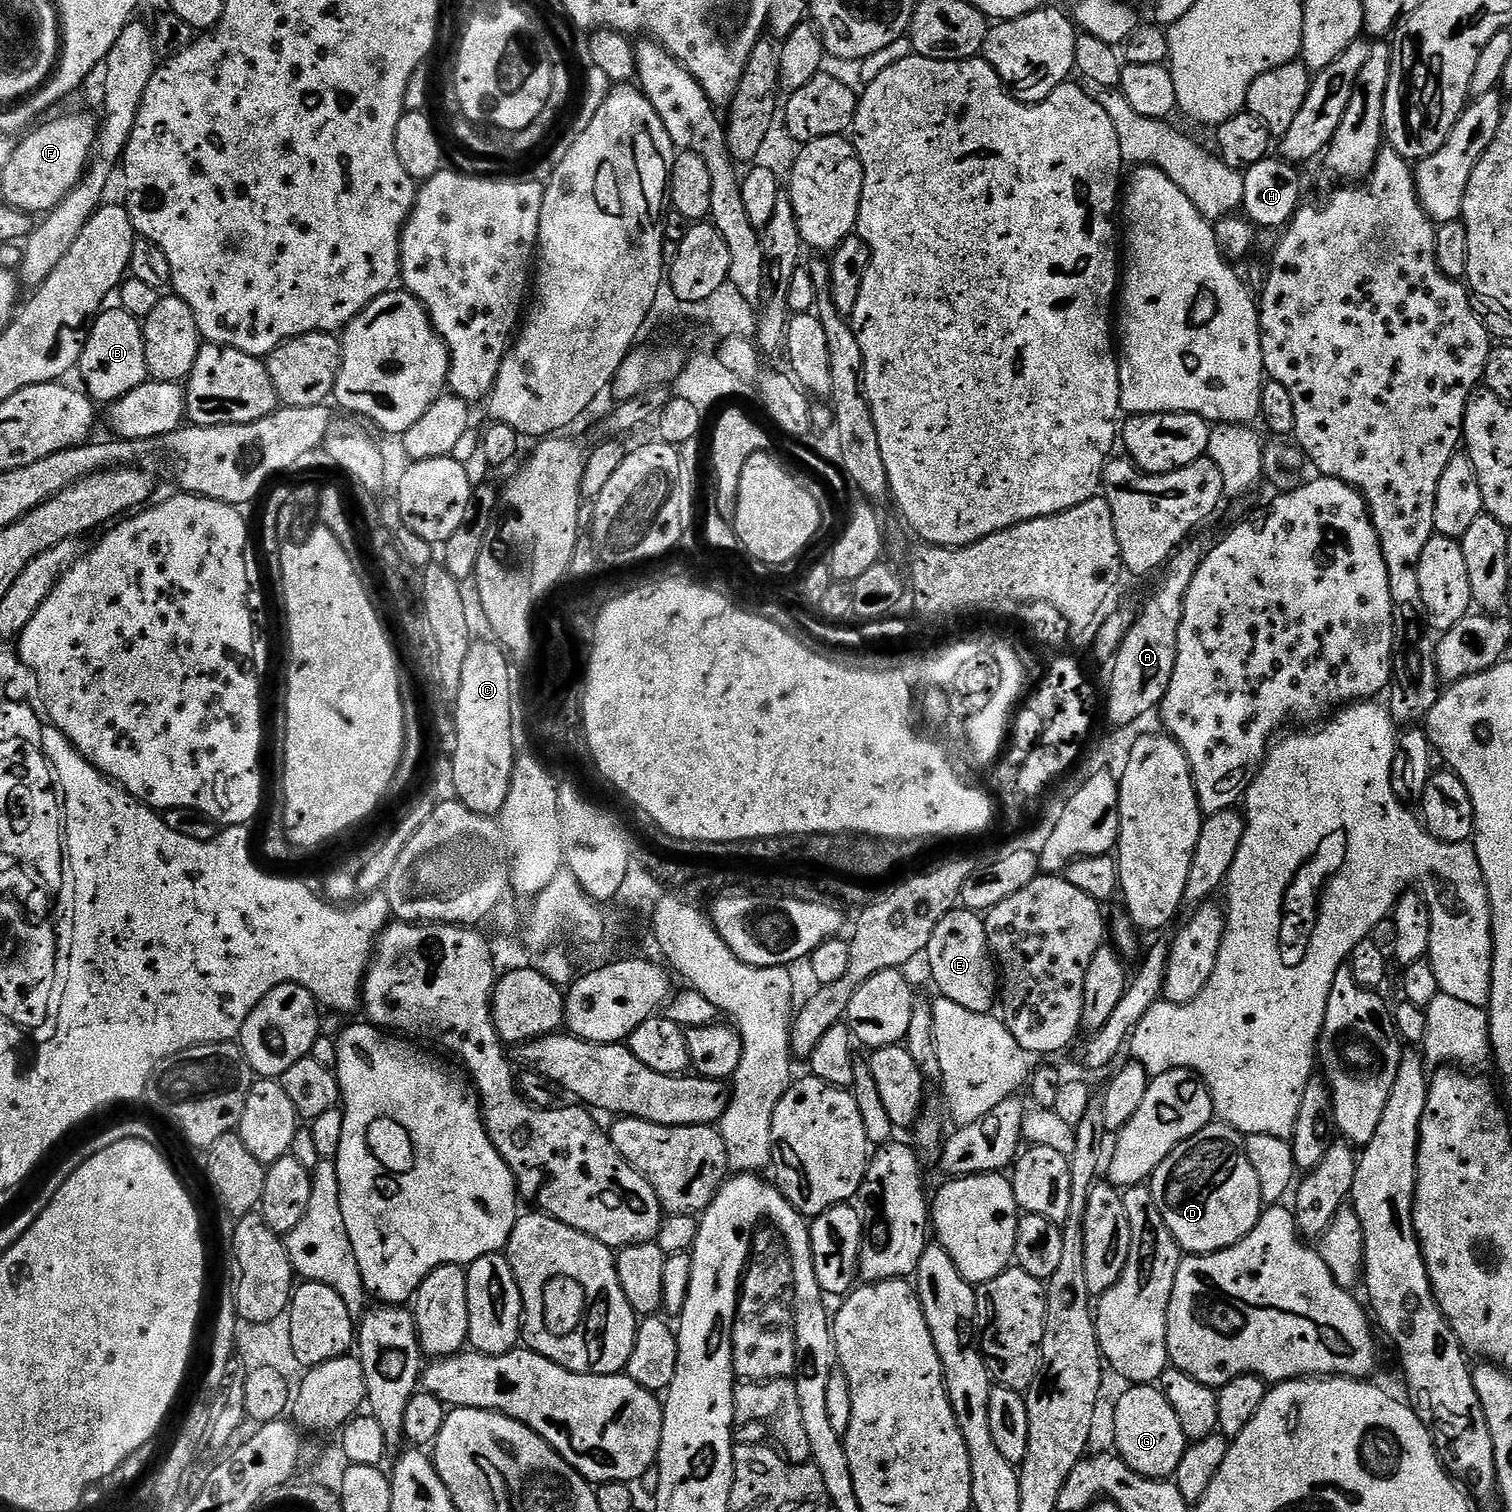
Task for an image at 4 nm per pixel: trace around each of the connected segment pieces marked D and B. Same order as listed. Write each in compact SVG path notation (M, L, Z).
M1213 1122L1198 1130L1198 1134L1186 1138L1186 1142L1174 1146L1171 1154L1152 1173L1150 1187L1154 1202L1158 1202L1158 1210L1170 1234L1185 1253L1220 1252L1223 1248L1234 1246L1246 1238L1250 1230L1254 1230L1265 1202L1258 1186L1258 1174L1254 1174L1254 1166L1250 1166L1244 1142L1245 1137L1236 1128L1223 1122Z
M119 306L105 307L89 327L80 355L79 372L84 379L83 391L87 392L93 401L101 405L104 403L104 406L111 405L113 400L122 398L130 394L130 390L142 386L145 380L149 379L149 374L141 321Z

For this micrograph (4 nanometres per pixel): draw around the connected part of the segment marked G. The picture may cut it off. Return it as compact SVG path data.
M1138 1384L1125 1387L1125 1392L1116 1400L1116 1409L1112 1412L1112 1424L1116 1427L1116 1448L1121 1460L1138 1474L1151 1480L1163 1480L1175 1477L1178 1462L1187 1450L1189 1441L1182 1434L1182 1422L1174 1414L1159 1387L1151 1384Z

